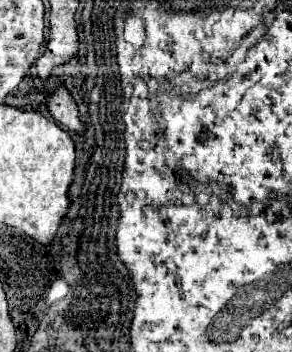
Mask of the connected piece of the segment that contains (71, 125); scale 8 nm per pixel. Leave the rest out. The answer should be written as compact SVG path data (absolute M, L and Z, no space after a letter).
M60 87L60 89L56 89L52 93L52 97L48 101L48 109L50 109L50 115L58 123L62 123L66 129L70 129L70 131L74 131L78 135L84 133L84 125L82 125L82 121L78 117L76 101L72 99L72 95L64 87Z

